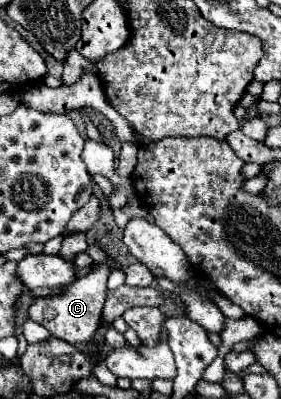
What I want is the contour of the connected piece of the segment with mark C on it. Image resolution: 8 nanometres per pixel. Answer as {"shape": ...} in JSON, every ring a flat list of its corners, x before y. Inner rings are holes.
{"shape":[[109,263,97,265,85,279,75,281,71,287,67,287,59,295,49,295,49,297,37,297,31,307,29,307,29,317,37,323,41,323,49,333,57,339,65,339,85,351,87,355,95,355,97,347,89,347,87,341,91,341,91,335,97,331,101,313,103,313,103,301,107,293,107,277,111,273]]}

